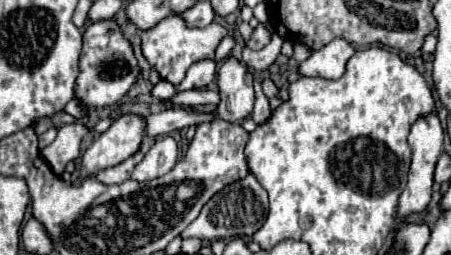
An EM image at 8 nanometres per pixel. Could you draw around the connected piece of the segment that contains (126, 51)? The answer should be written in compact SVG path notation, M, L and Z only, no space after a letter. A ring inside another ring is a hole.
M109 21L91 23L83 33L83 51L79 59L79 77L77 77L77 91L79 97L89 107L105 107L117 103L135 83L139 75L137 59L133 57L131 43L123 37L121 27ZM119 63L123 67L119 67Z

